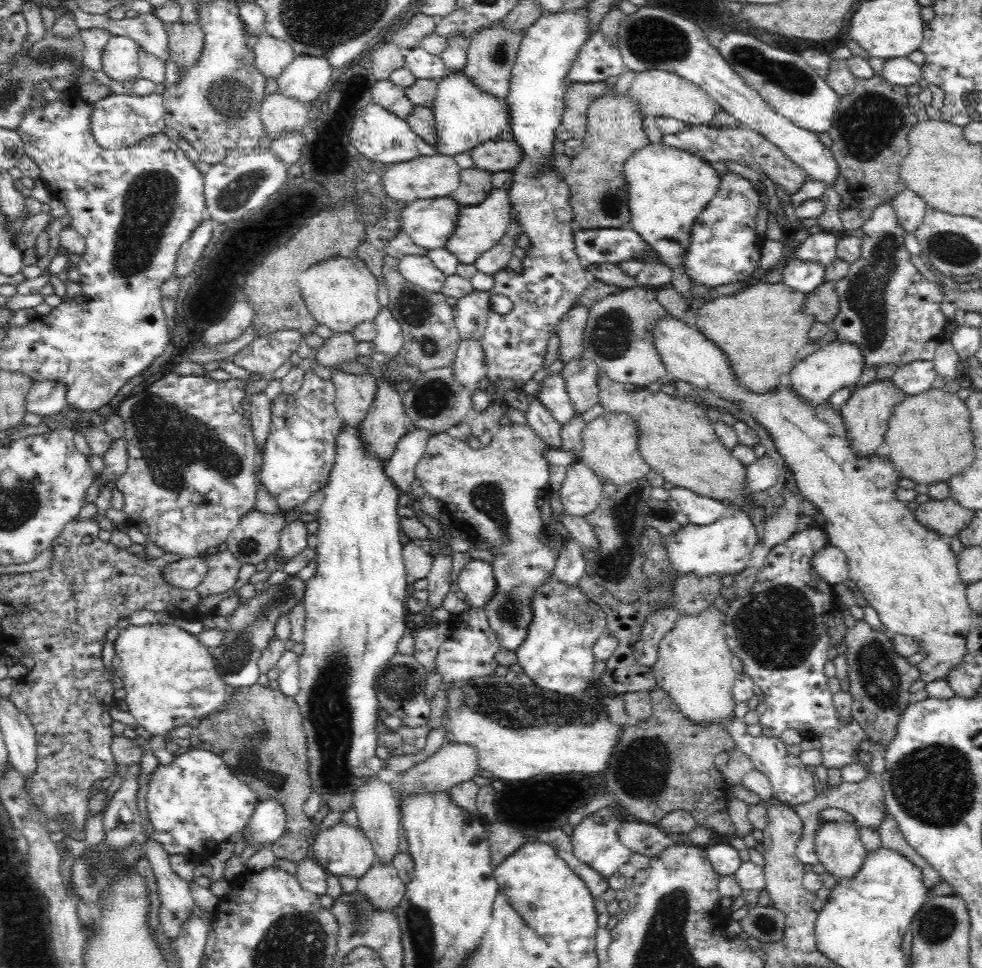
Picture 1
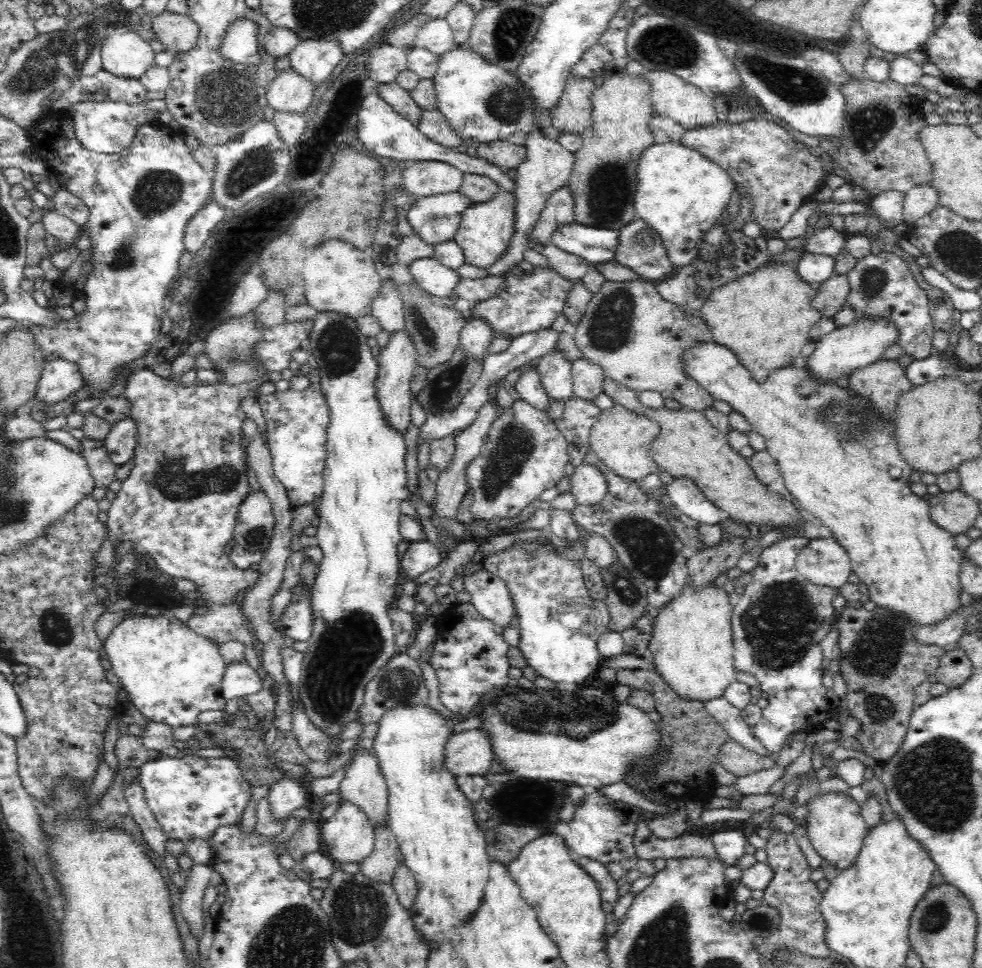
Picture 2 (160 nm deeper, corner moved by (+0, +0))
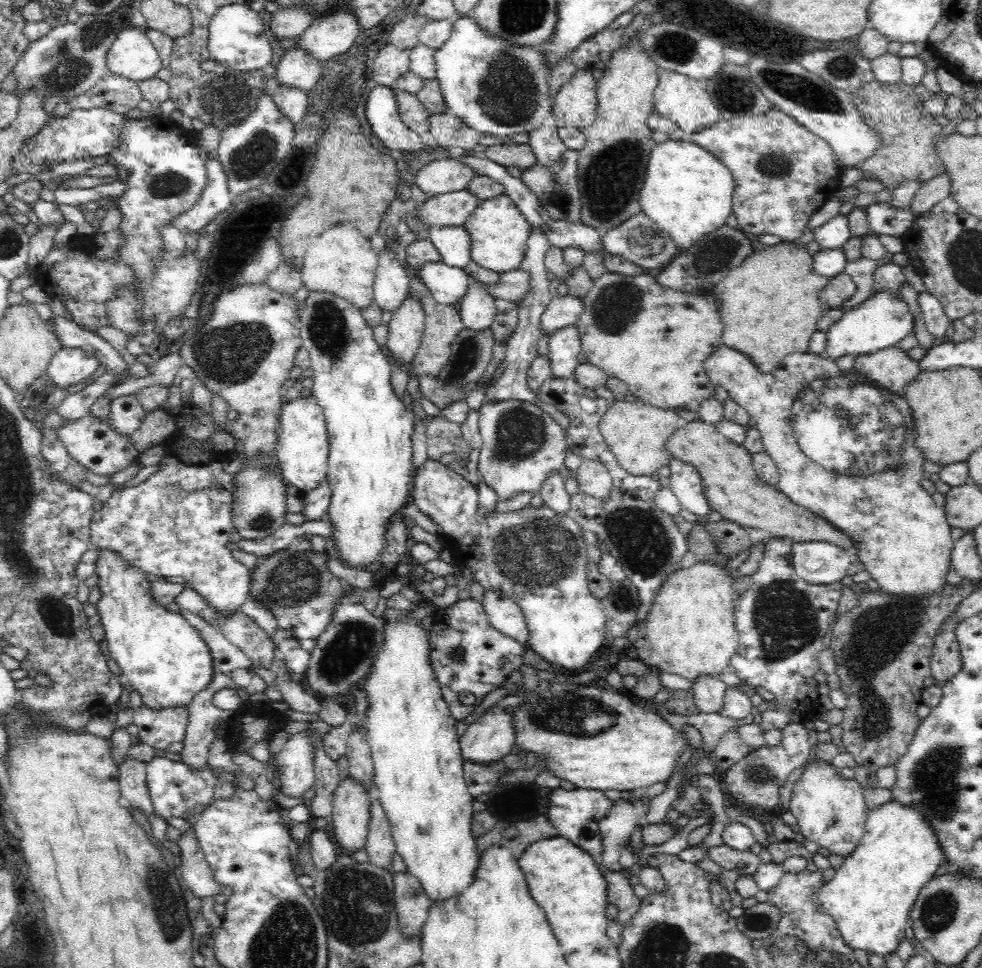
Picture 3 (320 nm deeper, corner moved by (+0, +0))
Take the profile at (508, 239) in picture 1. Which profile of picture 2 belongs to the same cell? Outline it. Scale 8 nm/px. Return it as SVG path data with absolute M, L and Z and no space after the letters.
M539 129L528 132L524 146L527 151L527 158L521 166L517 167L516 194L513 194L516 198L515 233L504 256L487 269L488 273L493 276L502 275L515 264L524 261L523 254L526 250L526 242L528 242L526 234L528 234L530 226L536 222L539 214L542 213L547 198L568 182L574 167L575 155L564 149L558 141L547 138Z

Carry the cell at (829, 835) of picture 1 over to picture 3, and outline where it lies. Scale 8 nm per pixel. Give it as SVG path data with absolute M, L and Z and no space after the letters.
M806 760L800 778L791 785L789 811L796 818L802 840L816 842L831 854L850 856L864 836L867 806L863 788L854 778L844 778L830 760Z

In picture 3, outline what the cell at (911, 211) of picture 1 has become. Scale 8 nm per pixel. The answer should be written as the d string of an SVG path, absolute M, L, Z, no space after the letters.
M948 172L931 178L924 183L924 186L920 187L920 190L917 190L910 210L916 216L928 212L944 198L947 198L950 195L950 190L952 190L952 180L949 178Z

